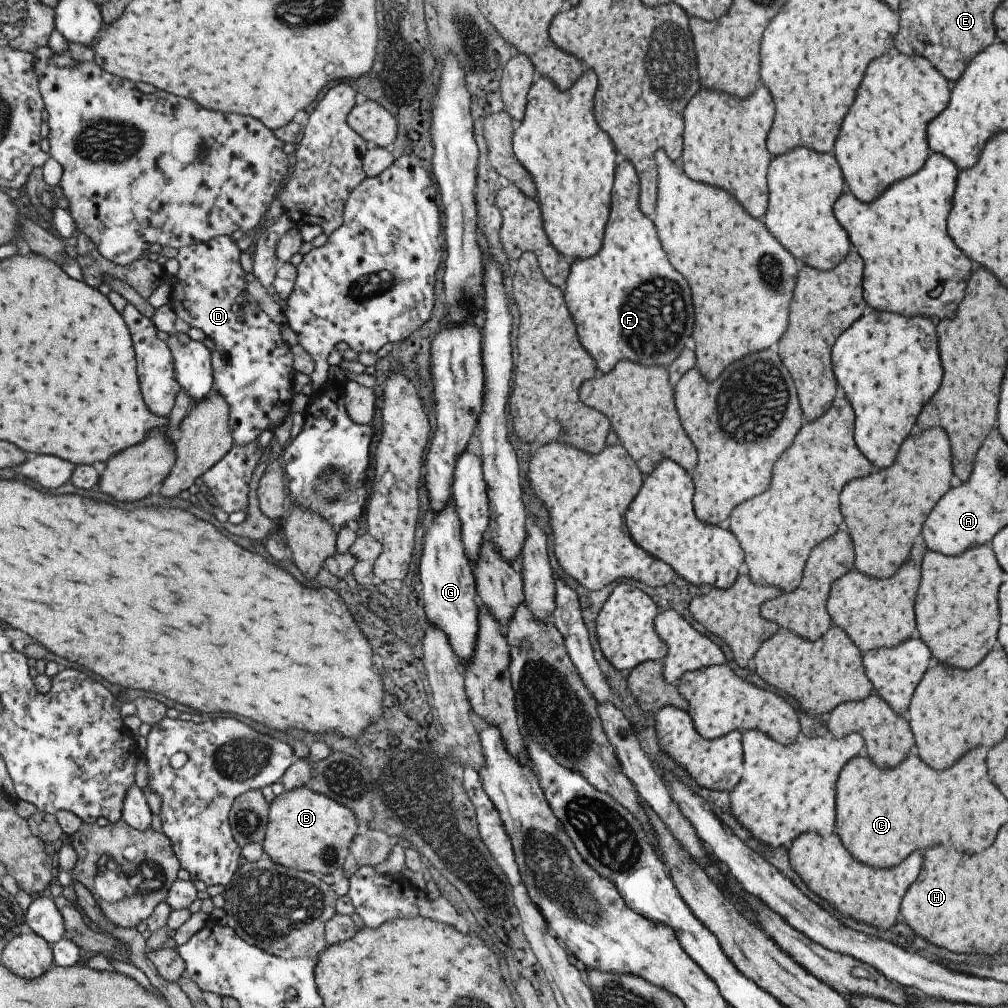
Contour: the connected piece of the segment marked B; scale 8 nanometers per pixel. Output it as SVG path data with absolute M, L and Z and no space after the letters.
M306 787L284 791L268 804L262 850L273 864L313 874L336 875L342 869L353 836L361 829L353 812Z

